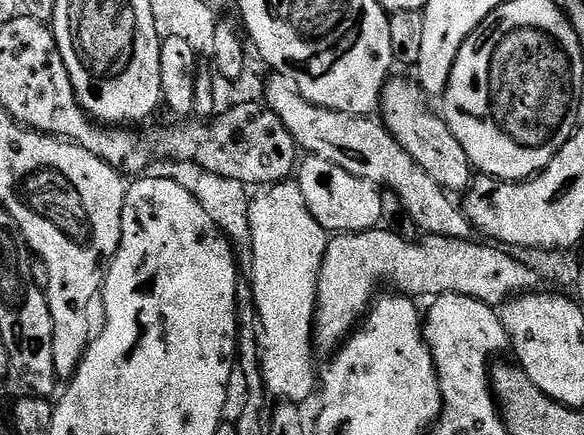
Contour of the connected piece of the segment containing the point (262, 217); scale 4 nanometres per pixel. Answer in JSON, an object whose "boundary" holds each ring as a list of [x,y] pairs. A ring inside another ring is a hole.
{"boundary":[[[277,183],[272,187],[266,188],[257,198],[255,196],[248,202],[248,220],[249,220],[249,237],[247,240],[248,247],[253,248],[253,258],[249,261],[249,281],[253,284],[251,288],[251,296],[253,298],[253,306],[256,309],[256,318],[259,326],[257,334],[258,347],[260,349],[261,361],[261,379],[265,384],[266,394],[270,398],[278,397],[281,403],[297,403],[293,401],[301,401],[309,392],[315,389],[315,369],[313,373],[313,359],[309,355],[311,350],[311,336],[313,332],[313,318],[315,316],[315,304],[317,299],[317,272],[321,269],[321,254],[323,252],[323,230],[320,223],[312,217],[305,207],[305,201],[301,198],[301,192],[297,190],[296,184],[293,183]]]}

